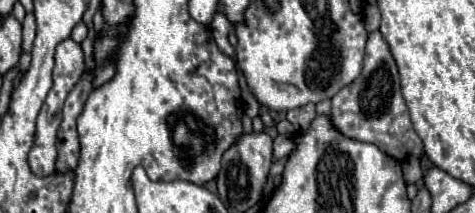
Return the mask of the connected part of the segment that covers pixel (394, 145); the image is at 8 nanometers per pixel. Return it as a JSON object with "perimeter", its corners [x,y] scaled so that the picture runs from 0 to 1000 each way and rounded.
{"perimeter":[[[785,146],[773,183],[760,352],[743,390],[722,408],[697,474],[701,474],[697,577],[726,643],[785,671],[836,756],[891,728],[891,671],[865,587],[857,493],[844,446],[832,277],[798,146]]]}

